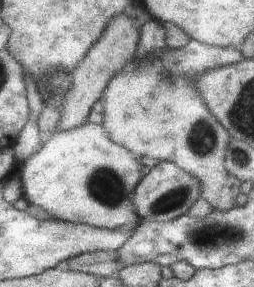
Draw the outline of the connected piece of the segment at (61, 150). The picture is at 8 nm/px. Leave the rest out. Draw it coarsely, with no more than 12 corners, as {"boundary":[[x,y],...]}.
{"boundary":[[86,122],[18,166],[24,198],[104,229],[140,222],[140,162]]}

